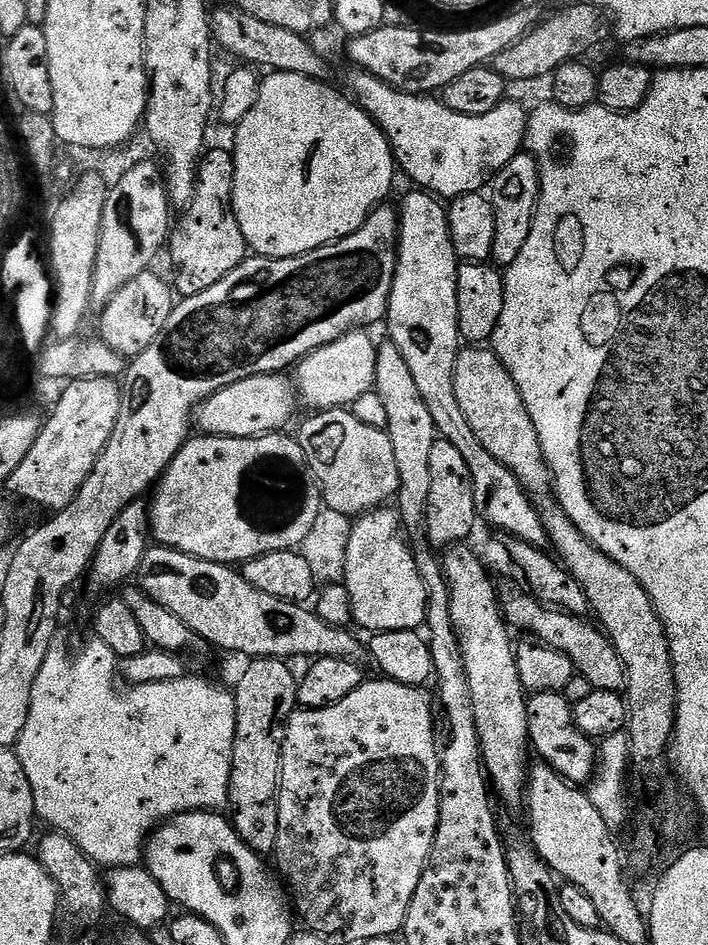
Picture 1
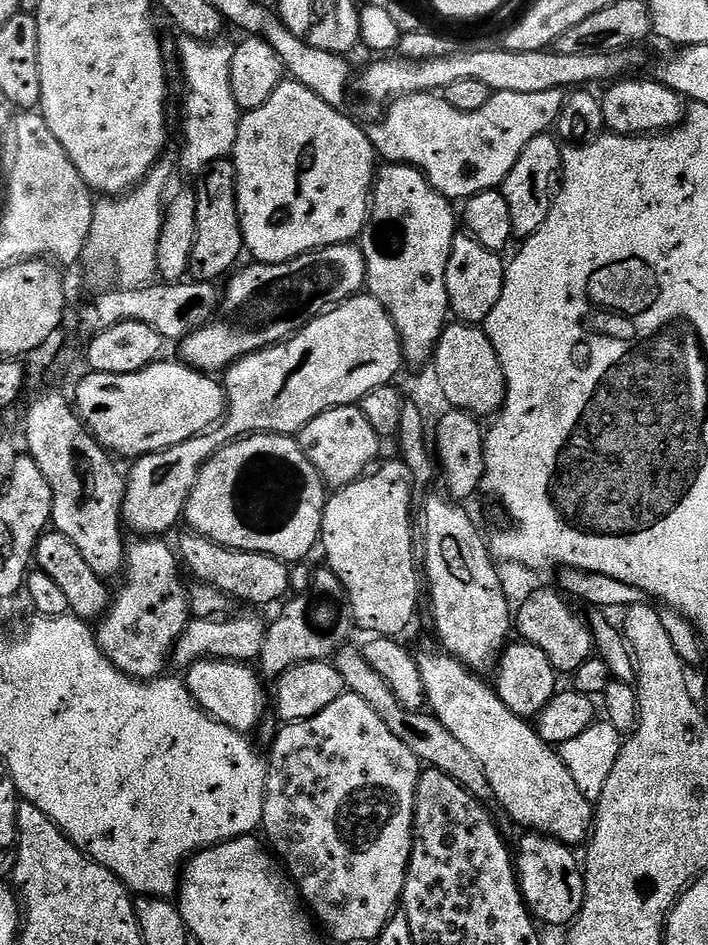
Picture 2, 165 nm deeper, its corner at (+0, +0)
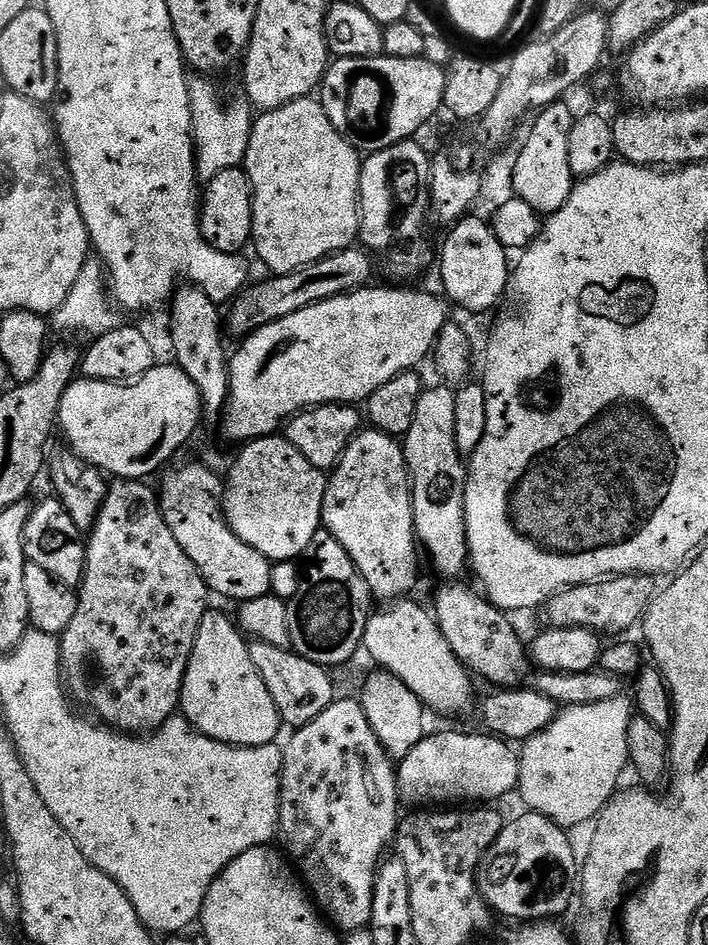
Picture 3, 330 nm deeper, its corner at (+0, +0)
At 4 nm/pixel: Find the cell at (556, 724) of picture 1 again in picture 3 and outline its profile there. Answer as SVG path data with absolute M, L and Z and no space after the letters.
M460 582L445 583L445 588L436 596L436 625L442 630L446 642L450 642L450 650L454 650L469 673L496 684L492 686L497 689L521 687L527 681L524 679L528 671L534 668L525 641L524 644L520 641L515 626L505 613L494 607L479 591L471 592L462 585Z

